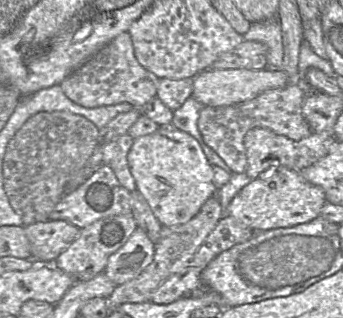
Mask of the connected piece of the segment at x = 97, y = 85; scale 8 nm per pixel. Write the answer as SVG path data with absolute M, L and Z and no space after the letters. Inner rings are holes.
M124 32L74 70L59 86L71 101L85 108L129 103L142 109L156 98L159 80L138 63L131 37Z

